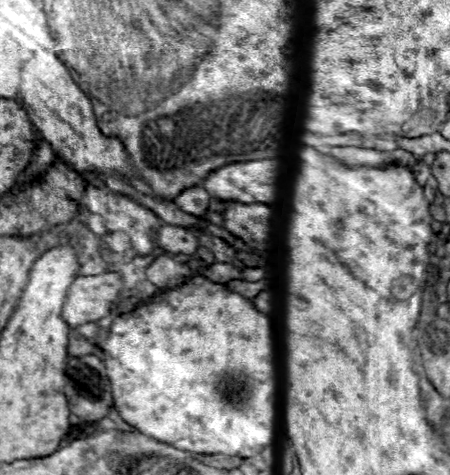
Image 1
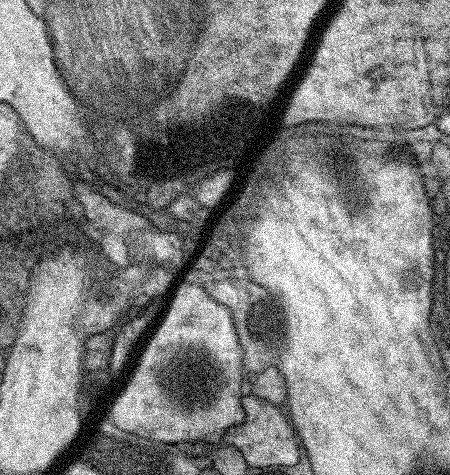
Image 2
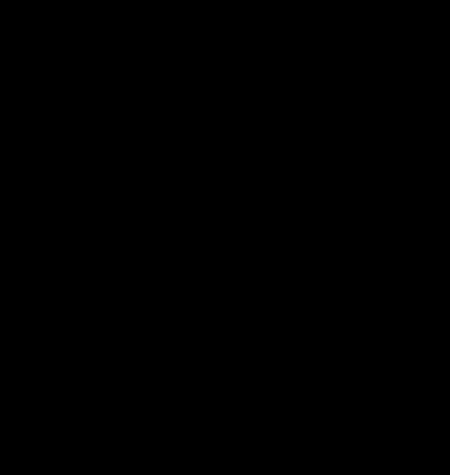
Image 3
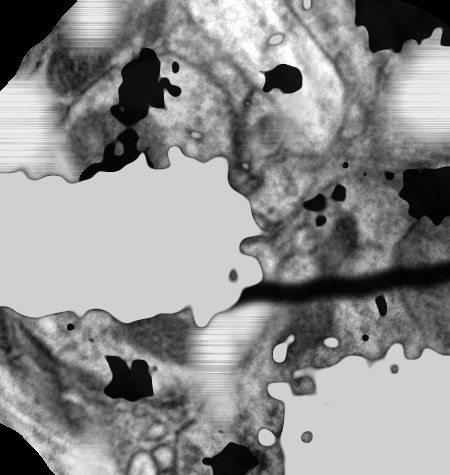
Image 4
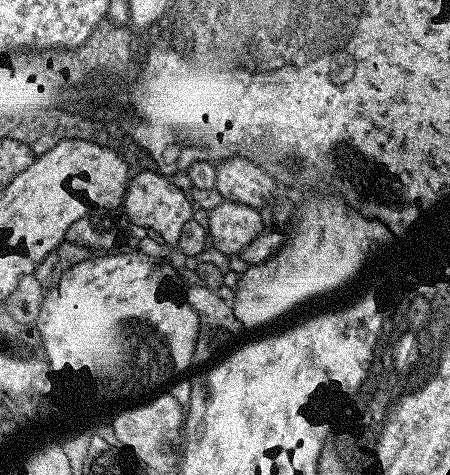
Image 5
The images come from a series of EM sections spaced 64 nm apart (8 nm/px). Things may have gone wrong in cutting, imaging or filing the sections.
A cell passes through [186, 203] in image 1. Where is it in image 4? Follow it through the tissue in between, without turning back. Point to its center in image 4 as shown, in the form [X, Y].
[304, 240]

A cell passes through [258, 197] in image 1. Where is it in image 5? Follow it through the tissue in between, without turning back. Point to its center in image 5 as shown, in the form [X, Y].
[240, 182]

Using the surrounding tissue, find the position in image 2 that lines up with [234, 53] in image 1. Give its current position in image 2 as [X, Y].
[210, 59]

